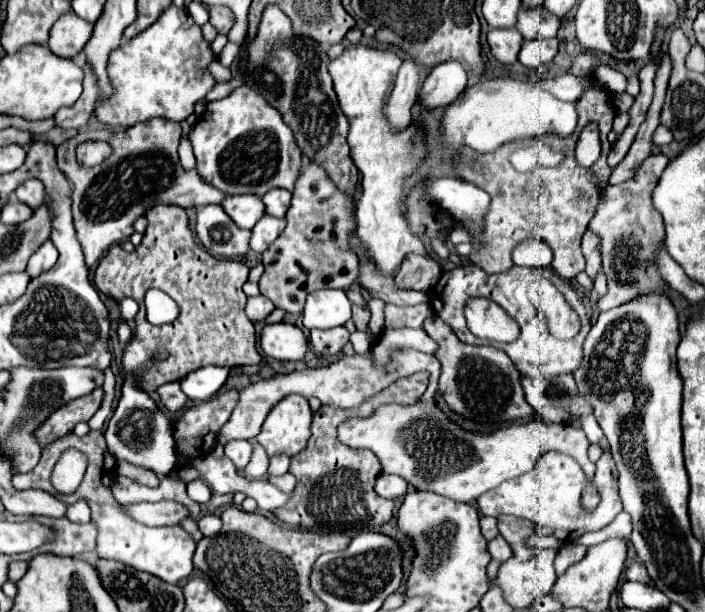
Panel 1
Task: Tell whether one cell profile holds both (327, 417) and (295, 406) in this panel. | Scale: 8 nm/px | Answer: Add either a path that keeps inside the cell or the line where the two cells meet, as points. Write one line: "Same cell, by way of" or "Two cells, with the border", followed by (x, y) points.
Two cells, with the border (290, 458), (307, 448), (312, 435), (311, 425), (314, 414)

